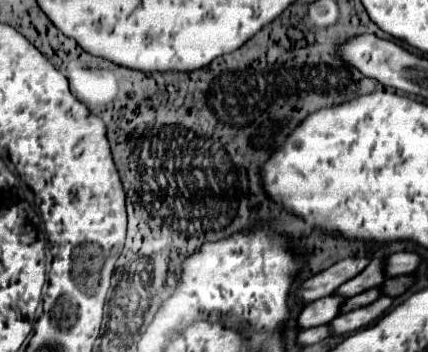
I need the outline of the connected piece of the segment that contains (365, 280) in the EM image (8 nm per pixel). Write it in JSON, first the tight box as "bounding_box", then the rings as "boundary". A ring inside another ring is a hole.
{"bounding_box":[333,260,385,298],"boundary":[[[371,260],[369,266],[367,266],[361,274],[357,274],[355,278],[347,280],[345,284],[341,284],[341,286],[333,292],[333,296],[351,298],[351,296],[361,294],[361,292],[365,292],[365,290],[369,290],[369,288],[381,286],[383,280],[385,280],[385,274],[381,272],[381,260]]]}

